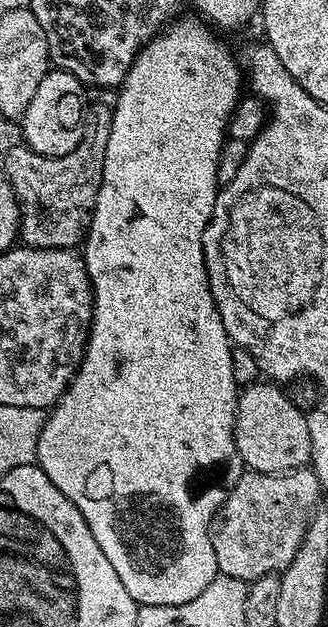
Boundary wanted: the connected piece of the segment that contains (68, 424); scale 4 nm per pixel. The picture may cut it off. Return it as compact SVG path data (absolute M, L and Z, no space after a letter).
M189 16L171 20L161 33L138 52L128 75L117 90L118 102L112 105L112 131L104 151L102 182L96 195L94 213L90 217L90 228L84 238L86 270L90 288L94 291L94 320L90 323L86 353L82 356L76 375L70 380L64 395L49 410L40 431L36 458L44 475L48 475L48 479L52 479L52 483L56 483L56 487L60 487L60 491L72 499L76 511L84 515L88 531L92 531L96 543L100 543L100 551L104 551L108 563L112 563L116 575L120 575L120 583L124 583L128 595L132 595L139 606L188 603L188 599L196 599L196 595L200 595L200 591L204 591L204 587L208 587L208 583L219 576L216 551L212 551L210 542L210 524L244 472L242 456L240 451L236 451L234 438L234 416L240 387L232 375L232 342L224 331L220 311L212 299L202 246L204 231L212 219L220 188L216 179L216 163L220 159L222 145L228 139L226 125L244 93L244 69L239 58L237 61L230 54L229 47L201 16Z

